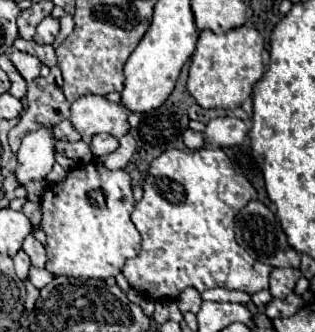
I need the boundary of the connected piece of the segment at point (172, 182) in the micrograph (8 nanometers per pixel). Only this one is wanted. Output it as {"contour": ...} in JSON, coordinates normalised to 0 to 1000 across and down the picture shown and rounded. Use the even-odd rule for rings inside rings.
{"contour":[[[644,443],[644,449],[625,449],[625,455],[530,449],[530,455],[511,461],[498,479],[479,485],[479,497],[473,497],[473,527],[467,527],[467,539],[460,539],[454,575],[460,575],[460,581],[454,581],[454,599],[429,617],[429,636],[422,636],[422,648],[416,648],[416,666],[429,672],[435,696],[441,696],[448,714],[454,714],[454,738],[448,738],[454,750],[448,750],[448,762],[441,762],[435,774],[410,780],[410,786],[397,792],[397,804],[390,804],[397,840],[410,846],[410,858],[416,858],[435,883],[448,883],[454,895],[473,895],[473,901],[505,907],[505,901],[562,901],[568,883],[575,883],[587,864],[619,864],[632,883],[644,883],[651,870],[670,870],[670,864],[708,864],[708,870],[759,870],[759,877],[797,883],[797,889],[854,864],[854,822],[860,822],[860,804],[854,804],[854,798],[835,798],[835,792],[822,792],[822,786],[810,786],[810,780],[797,780],[797,774],[784,768],[784,756],[771,756],[771,750],[752,738],[752,726],[746,726],[746,648],[752,648],[790,605],[816,599],[816,581],[810,581],[803,557],[797,557],[771,527],[759,527],[759,521],[740,515],[740,497],[733,497],[733,485],[727,485],[727,473],[714,467],[708,449],[670,449],[670,443]]]}

